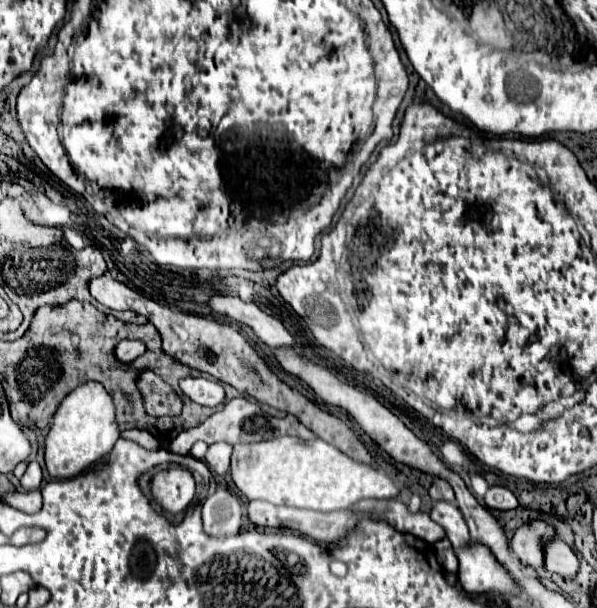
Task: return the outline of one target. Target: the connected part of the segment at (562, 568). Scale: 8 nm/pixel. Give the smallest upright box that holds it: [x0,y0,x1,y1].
[547,539,577,577]

